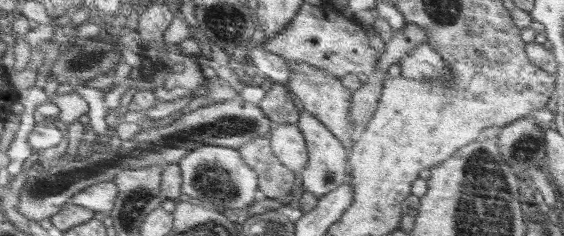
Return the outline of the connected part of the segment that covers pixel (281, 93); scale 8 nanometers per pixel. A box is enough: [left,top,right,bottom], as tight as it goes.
[258,82,299,124]

